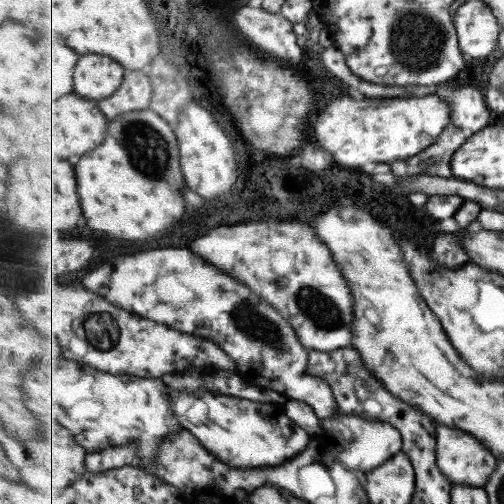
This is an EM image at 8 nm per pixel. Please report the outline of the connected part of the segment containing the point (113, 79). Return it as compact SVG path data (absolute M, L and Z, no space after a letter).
M81 54L75 68L74 91L89 100L105 100L124 84L125 66L111 56Z

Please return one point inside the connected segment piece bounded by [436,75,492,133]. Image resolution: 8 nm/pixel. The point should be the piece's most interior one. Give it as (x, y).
(470, 110)

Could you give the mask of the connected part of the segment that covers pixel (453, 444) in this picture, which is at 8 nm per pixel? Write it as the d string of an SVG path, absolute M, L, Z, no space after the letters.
M437 426L438 433L438 466L443 475L449 477L451 484L463 483L474 488L484 488L489 482L489 477L496 471L500 460L495 457L489 447L481 444L473 434L465 429Z

